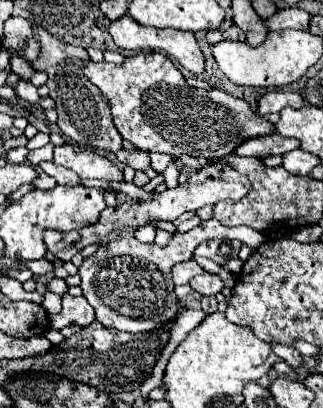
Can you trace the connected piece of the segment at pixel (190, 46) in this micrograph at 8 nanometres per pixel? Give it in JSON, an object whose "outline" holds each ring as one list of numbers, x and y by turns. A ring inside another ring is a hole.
{"outline":[[121,16,119,20,111,22,109,26,109,34,113,38,113,42,117,44,117,48,121,50,131,50,131,52,141,52,141,50,153,50,153,52,161,52,167,54,169,58,177,60,185,70,189,70,191,74,201,74,205,70,205,58,203,52,197,46,197,40,193,36,193,32,183,32,183,30,173,30,173,28,165,28,165,30,155,30,149,26,141,26,135,20,131,20,129,16]]}

